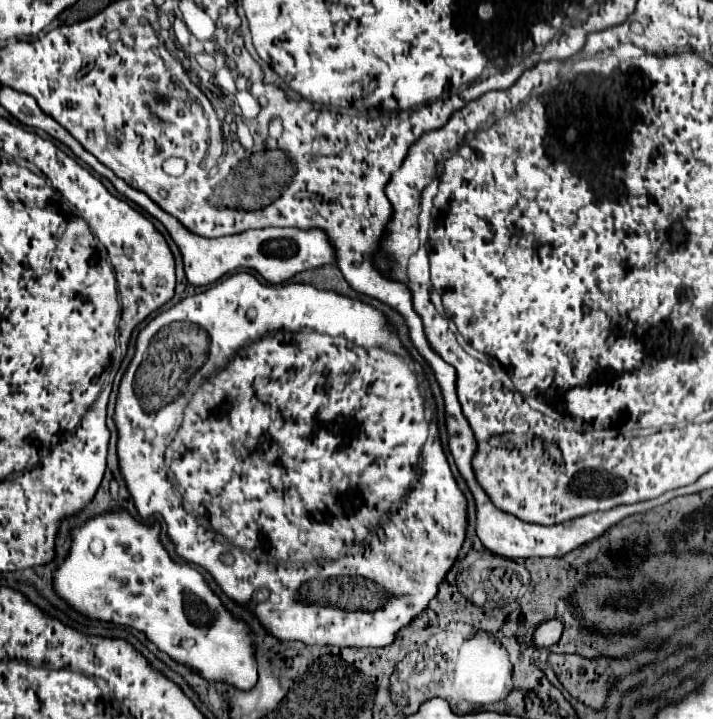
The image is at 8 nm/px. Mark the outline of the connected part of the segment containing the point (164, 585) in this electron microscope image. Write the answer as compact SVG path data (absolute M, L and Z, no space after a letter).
M109 513L109 515L103 515L103 517L95 517L95 519L89 519L81 529L75 529L73 531L73 545L71 545L71 551L69 551L69 557L67 561L59 567L57 571L57 577L53 581L55 585L55 591L59 593L59 597L63 597L71 607L75 607L79 613L87 613L89 617L95 617L95 619L105 619L105 621L115 621L115 623L121 623L121 625L131 625L139 631L143 631L151 642L154 643L159 649L163 649L174 661L177 663L185 663L185 665L191 665L195 671L201 673L201 677L205 677L207 681L223 681L223 683L229 683L237 689L251 689L255 683L257 683L257 663L255 663L255 655L253 655L253 637L249 633L249 627L243 623L243 621L237 621L219 601L219 597L207 587L205 579L201 577L201 573L197 573L197 569L189 567L189 565L179 565L175 563L169 553L163 549L161 541L159 541L159 525L155 527L147 527L139 521L135 521L129 513Z

